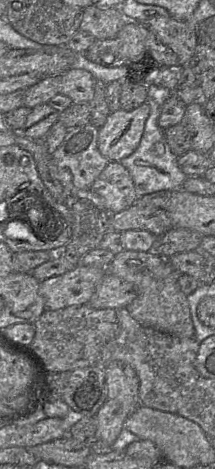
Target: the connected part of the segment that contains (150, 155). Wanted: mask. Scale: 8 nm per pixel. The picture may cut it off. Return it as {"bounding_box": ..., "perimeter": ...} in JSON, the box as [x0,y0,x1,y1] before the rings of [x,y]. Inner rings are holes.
{"bounding_box":[119,86,187,197],"perimeter":[[[147,86],[148,97],[146,103],[150,106],[150,115],[146,121],[143,136],[137,149],[119,162],[129,171],[136,195],[143,197],[157,191],[171,191],[183,189],[187,178],[178,165],[178,158],[172,153],[164,138],[164,129],[158,126],[158,119],[163,103],[172,95],[172,91],[158,86]]]}

